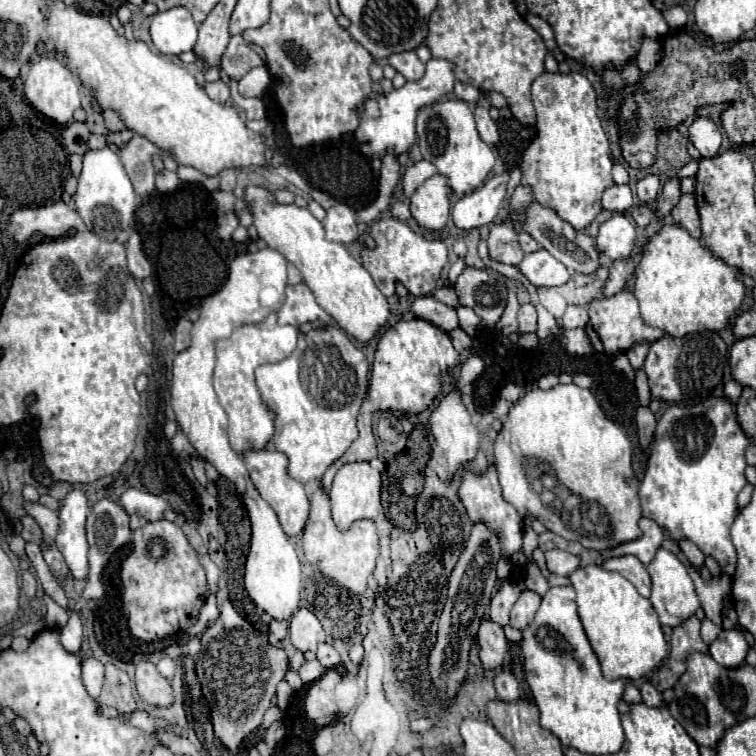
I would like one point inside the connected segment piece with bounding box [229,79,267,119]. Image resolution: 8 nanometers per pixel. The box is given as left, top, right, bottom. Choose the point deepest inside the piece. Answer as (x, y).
(256, 109)

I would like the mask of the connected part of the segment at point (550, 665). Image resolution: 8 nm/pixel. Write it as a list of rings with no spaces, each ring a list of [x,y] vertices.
[[[572,585],[548,589],[536,617],[522,631],[520,649],[524,653],[524,675],[540,709],[540,725],[552,731],[562,747],[574,747],[588,755],[618,753],[624,731],[616,705],[622,699],[624,683],[602,677],[596,653],[578,617]]]

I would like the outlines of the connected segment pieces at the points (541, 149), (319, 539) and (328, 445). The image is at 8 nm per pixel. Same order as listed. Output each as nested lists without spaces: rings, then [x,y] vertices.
[[[542,73],[532,83],[532,103],[536,107],[538,123],[536,123],[536,139],[522,155],[522,183],[530,185],[534,191],[534,199],[546,207],[552,207],[564,221],[568,221],[576,231],[584,231],[602,211],[600,197],[604,189],[612,187],[612,159],[608,137],[600,125],[596,113],[596,93],[590,81],[580,73]]]
[[[314,481],[310,485],[310,519],[304,529],[304,553],[310,563],[314,563],[326,577],[336,581],[340,587],[346,587],[352,593],[364,593],[366,579],[372,573],[380,555],[380,539],[376,525],[370,519],[352,523],[348,531],[336,529],[330,511],[330,497],[320,481]]]
[[[338,327],[312,329],[308,333],[300,333],[298,347],[284,361],[260,365],[256,369],[256,385],[260,389],[264,405],[274,413],[274,437],[272,443],[276,451],[288,457],[288,475],[300,483],[308,483],[320,479],[324,471],[344,455],[344,451],[358,439],[356,419],[360,413],[360,405],[366,397],[368,389],[368,361],[360,349],[348,339],[348,335]]]

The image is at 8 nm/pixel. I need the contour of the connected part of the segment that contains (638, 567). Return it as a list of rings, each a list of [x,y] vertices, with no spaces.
[[[624,555],[624,557],[612,557],[612,559],[606,559],[602,563],[604,569],[608,571],[616,571],[620,573],[622,577],[626,577],[642,597],[650,597],[650,589],[652,589],[652,579],[646,571],[646,567],[632,555]]]

